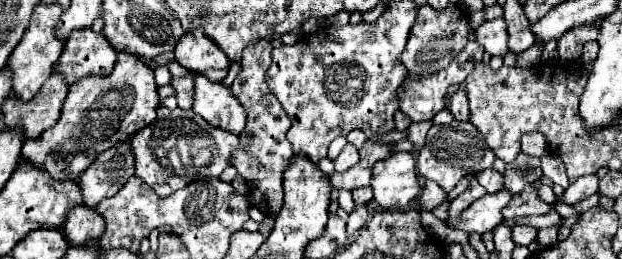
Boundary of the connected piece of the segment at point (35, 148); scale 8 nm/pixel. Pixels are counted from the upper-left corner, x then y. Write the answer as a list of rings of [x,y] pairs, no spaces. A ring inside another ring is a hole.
[[[118,52],[116,66],[110,76],[86,76],[78,84],[70,86],[70,92],[62,106],[60,120],[40,138],[24,140],[22,160],[30,160],[30,164],[46,168],[50,176],[54,176],[56,180],[68,180],[70,176],[78,178],[96,160],[98,154],[106,152],[106,148],[112,148],[114,144],[118,144],[118,140],[128,140],[132,134],[150,126],[156,118],[156,108],[158,108],[158,86],[154,82],[154,72],[144,62],[140,62],[138,56],[130,52]]]

